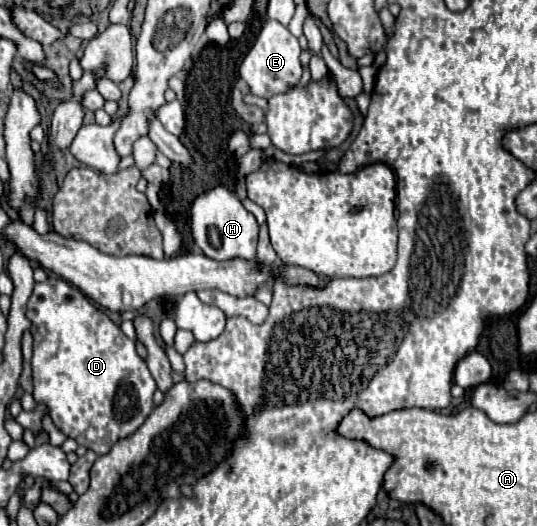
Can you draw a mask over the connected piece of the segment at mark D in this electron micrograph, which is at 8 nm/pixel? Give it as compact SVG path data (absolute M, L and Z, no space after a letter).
M55 276L35 284L27 304L27 318L31 320L33 334L35 402L47 406L51 420L67 438L73 438L99 456L107 454L119 438L133 434L153 410L153 392L157 386L147 364L139 358L135 342L131 342L121 328L75 286Z

